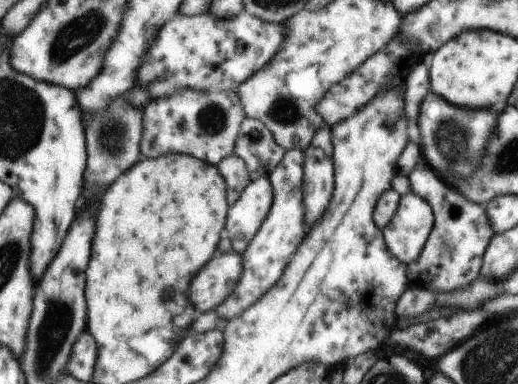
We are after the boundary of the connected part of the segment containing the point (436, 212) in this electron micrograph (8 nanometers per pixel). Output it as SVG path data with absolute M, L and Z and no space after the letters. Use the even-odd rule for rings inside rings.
M420 166L408 176L411 192L421 196L433 210L433 229L426 239L420 256L407 266L407 275L413 287L437 290L440 293L461 291L482 276L485 250L495 232L490 226L485 207L474 204L458 194L450 184L430 166Z

